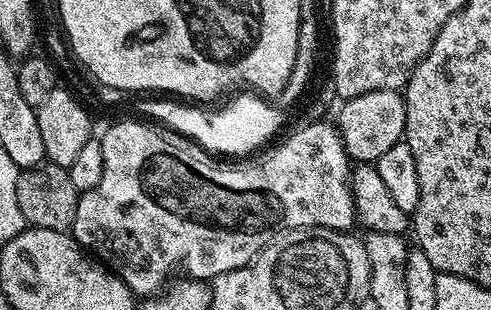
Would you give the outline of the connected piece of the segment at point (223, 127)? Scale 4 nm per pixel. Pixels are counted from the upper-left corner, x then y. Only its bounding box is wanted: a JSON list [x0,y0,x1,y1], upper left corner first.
[135,91,283,157]

